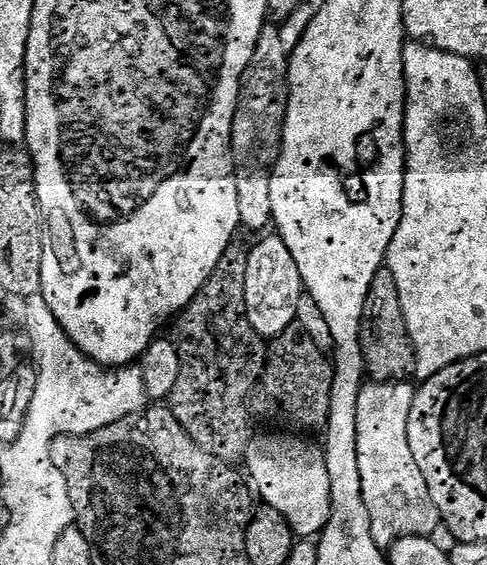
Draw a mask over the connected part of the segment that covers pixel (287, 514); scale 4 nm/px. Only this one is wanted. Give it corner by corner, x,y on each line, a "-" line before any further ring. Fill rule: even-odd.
285,432
289,434
261,434
252,439
249,443
248,450
245,451
245,456
243,459
244,465
249,465
249,474
248,477
251,479
253,477
252,485
255,487
257,485
256,493
259,495
261,493
260,501
264,503
264,505
270,506
271,508
275,508
275,512
279,512
284,516
287,520
287,524
291,524
291,528
293,529
294,535
300,536
302,539
309,540
312,539
314,536
320,535
321,531
324,530
325,525
327,524
327,520
331,516
331,480
327,477
327,464
325,463
325,451
322,449
320,445
317,446
313,442
308,442
308,437
305,436
298,436
296,433
293,432

